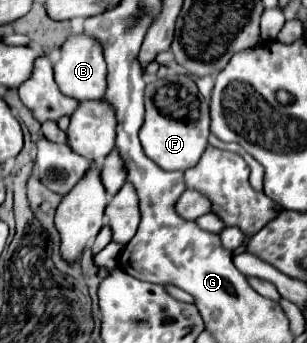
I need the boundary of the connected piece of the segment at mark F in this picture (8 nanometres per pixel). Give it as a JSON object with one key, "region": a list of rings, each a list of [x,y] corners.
{"region":[[[175,74],[173,78],[163,78],[149,82],[145,88],[145,122],[139,130],[139,140],[147,158],[151,158],[161,170],[187,170],[195,166],[207,148],[209,136],[209,104],[203,96],[197,96],[197,86],[189,76]]]}

